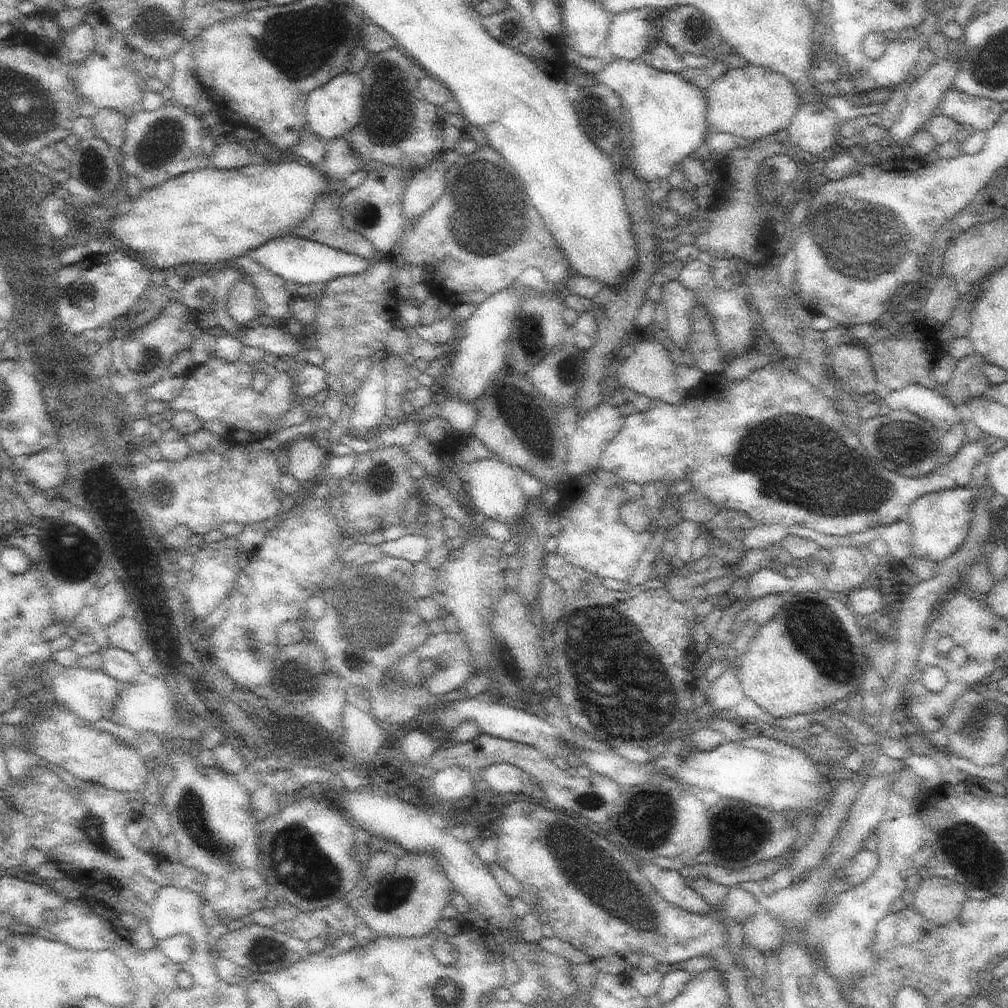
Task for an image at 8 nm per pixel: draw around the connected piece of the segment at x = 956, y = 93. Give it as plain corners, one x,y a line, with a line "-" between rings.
951,87
938,112
956,120
958,125
966,124
987,132
1002,118
1004,110
996,100
976,98

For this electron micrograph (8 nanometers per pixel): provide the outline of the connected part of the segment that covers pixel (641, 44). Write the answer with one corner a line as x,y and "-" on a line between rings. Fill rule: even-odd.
647,7
618,12
610,24
603,53
618,59
636,61
659,38
663,17
663,13

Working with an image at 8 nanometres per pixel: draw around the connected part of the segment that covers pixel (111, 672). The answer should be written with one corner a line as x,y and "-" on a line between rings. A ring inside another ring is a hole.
112,644
99,650
102,665
101,670
112,678
122,683
132,684
136,676
142,672
135,655
120,648
114,648

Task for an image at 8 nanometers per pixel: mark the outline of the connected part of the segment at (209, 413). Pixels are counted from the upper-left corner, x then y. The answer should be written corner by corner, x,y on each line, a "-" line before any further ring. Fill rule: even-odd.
213,357
193,368
182,393
169,403
169,409
194,413
202,422
202,429
228,440
233,446
269,438
268,432
280,426
280,418
284,418
284,414
298,402
294,373
280,372
274,364
266,363
264,359
258,364
242,361
231,364
-
254,372
264,373
268,377
268,386
260,394
253,388

